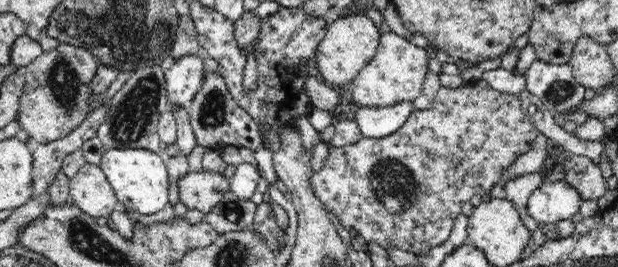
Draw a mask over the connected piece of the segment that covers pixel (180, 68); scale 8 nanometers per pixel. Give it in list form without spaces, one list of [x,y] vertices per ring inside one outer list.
[[[198,55],[183,56],[166,64],[165,77],[171,104],[187,107],[203,87],[205,63]]]

